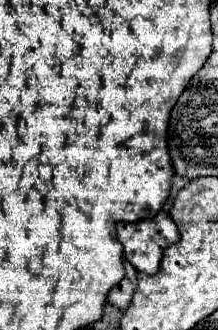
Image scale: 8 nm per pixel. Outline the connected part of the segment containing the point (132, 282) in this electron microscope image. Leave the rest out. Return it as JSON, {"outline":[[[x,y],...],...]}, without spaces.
{"outline":[[[125,261],[125,279],[121,281],[121,285],[117,285],[115,289],[111,289],[109,293],[109,303],[119,307],[121,311],[125,311],[133,299],[133,293],[137,289],[137,271],[135,267],[131,267],[127,261]]]}

